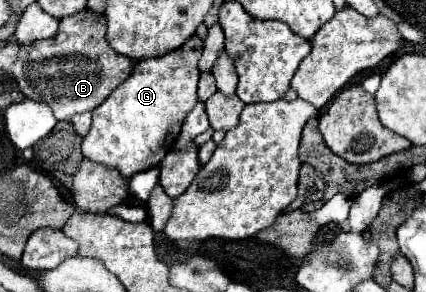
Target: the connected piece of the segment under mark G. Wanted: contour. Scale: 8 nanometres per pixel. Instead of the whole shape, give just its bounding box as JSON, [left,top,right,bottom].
[82,35,202,177]

